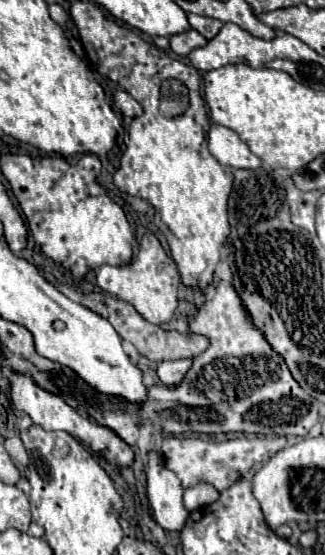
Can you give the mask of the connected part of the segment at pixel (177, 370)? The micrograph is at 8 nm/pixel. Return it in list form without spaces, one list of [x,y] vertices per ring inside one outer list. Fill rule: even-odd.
[[[191,359],[163,361],[163,363],[159,363],[159,367],[157,367],[157,375],[159,375],[159,379],[161,379],[163,385],[167,385],[167,387],[177,387],[177,385],[183,381],[185,373],[189,371],[189,367],[191,367]]]

